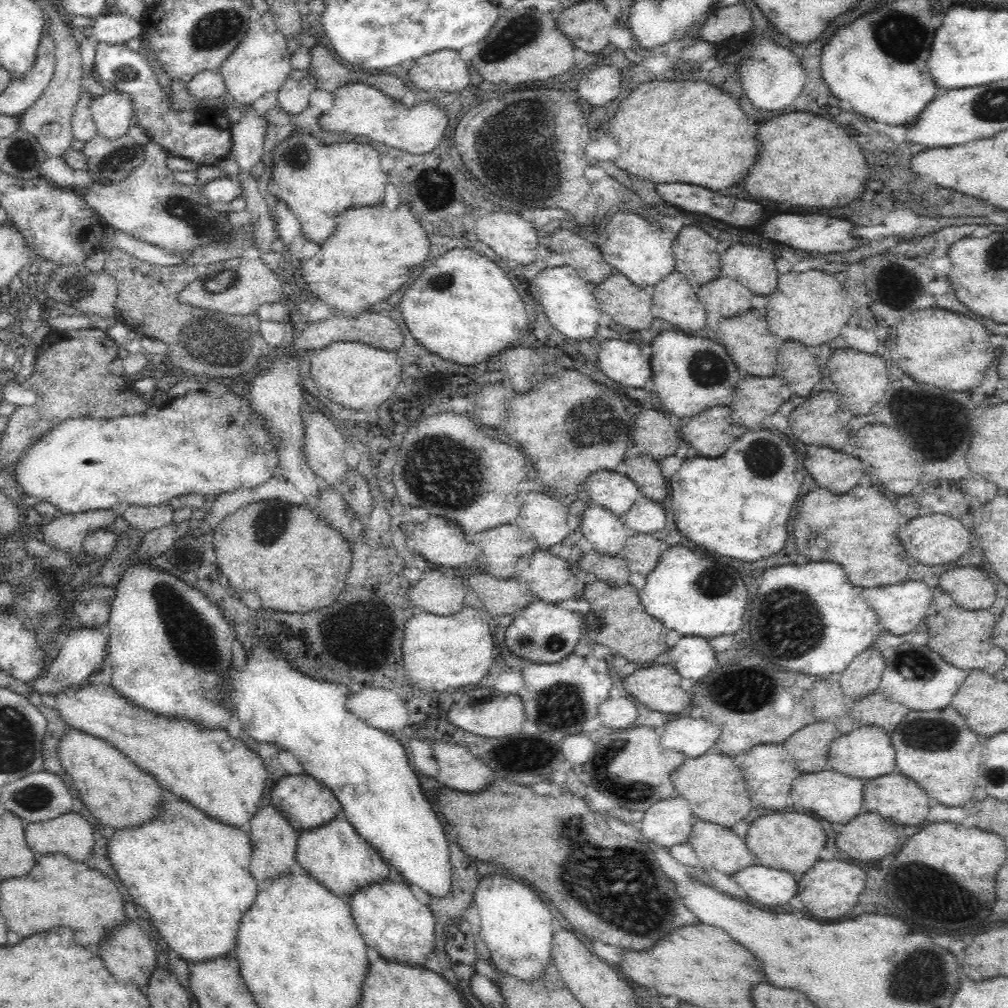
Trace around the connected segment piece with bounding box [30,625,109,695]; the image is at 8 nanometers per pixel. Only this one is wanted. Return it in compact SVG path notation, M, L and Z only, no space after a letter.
M77 626L66 636L58 656L52 660L52 664L36 680L31 681L30 693L40 693L52 695L60 692L64 688L72 688L73 685L80 684L91 674L102 671L102 666L109 653L108 648L108 629L106 626Z

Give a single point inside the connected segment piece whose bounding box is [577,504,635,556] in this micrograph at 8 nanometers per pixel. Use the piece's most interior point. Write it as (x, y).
(606, 532)

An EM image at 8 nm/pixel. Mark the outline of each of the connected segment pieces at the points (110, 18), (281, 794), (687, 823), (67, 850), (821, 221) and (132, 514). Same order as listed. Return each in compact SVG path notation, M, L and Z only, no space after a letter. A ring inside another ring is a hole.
M106 11L98 16L89 27L91 37L98 42L114 45L126 45L130 40L138 39L142 31L140 21L115 11Z
M306 771L303 775L286 773L286 776L282 776L280 780L274 782L270 798L271 803L283 813L297 832L310 830L310 828L316 828L316 826L322 826L322 824L330 822L332 818L336 818L336 814L342 809L332 790L318 782Z
M682 796L655 802L645 810L638 832L643 840L656 842L664 848L682 844L690 838L695 818L688 801Z
M78 813L25 823L25 841L38 855L62 853L74 861L83 862L92 851L94 839L91 824Z
M778 214L768 218L764 224L758 226L758 232L764 238L772 238L778 242L788 244L792 250L808 250L808 252L822 252L828 255L828 252L844 252L852 250L854 246L860 246L860 237L854 238L852 230L854 224L848 220L840 218L830 218L830 216L818 216L818 214Z
M169 502L156 504L156 506L129 505L123 517L130 525L130 528L133 527L146 532L169 526L173 522L175 511Z

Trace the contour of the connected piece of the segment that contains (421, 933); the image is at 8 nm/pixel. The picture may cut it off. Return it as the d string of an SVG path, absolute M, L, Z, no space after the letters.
M382 880L382 882L372 882L360 890L354 890L354 894L348 896L350 909L354 917L357 930L363 937L365 944L372 949L376 949L378 955L388 961L396 963L412 963L412 965L425 967L426 959L435 951L435 921L429 907L416 900L408 883L402 880L401 883Z

